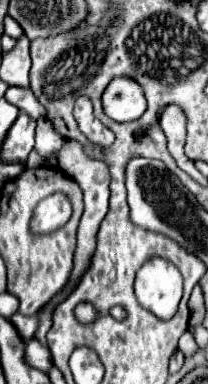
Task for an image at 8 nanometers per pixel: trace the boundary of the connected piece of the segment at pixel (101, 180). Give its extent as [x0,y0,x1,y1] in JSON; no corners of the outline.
[59,140,109,282]

